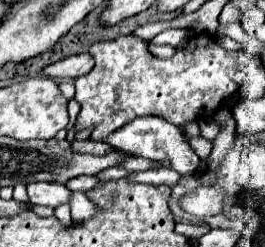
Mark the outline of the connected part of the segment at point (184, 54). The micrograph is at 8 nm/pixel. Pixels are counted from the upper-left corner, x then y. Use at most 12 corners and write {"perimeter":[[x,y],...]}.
{"perimeter":[[198,34],[168,60],[120,36],[76,78],[90,140],[138,116],[198,122],[244,52]]}

